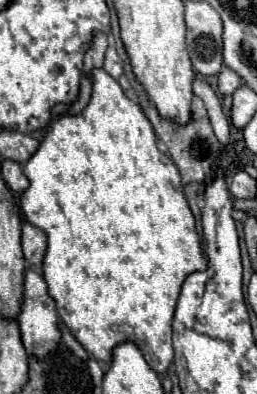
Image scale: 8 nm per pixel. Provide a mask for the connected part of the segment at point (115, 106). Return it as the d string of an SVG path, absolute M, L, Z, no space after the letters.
M93 68L93 92L89 104L75 116L57 116L45 130L43 140L37 148L37 152L23 164L23 174L29 178L29 188L21 194L19 206L23 212L23 218L41 228L47 234L47 252L43 258L43 278L47 282L49 296L55 300L57 312L63 320L63 324L71 330L71 334L85 346L85 350L95 356L97 360L111 360L111 350L121 342L135 342L147 364L159 374L167 374L171 362L173 362L173 346L171 346L171 324L173 324L173 312L175 304L181 292L183 280L199 270L207 268L207 258L201 250L201 240L195 230L195 218L189 210L189 204L185 202L183 190L181 190L181 176L177 174L177 166L173 166L173 160L159 152L157 140L153 134L153 128L149 126L149 120L141 112L141 108L127 98L127 94L121 90L119 82L111 78L103 68Z

